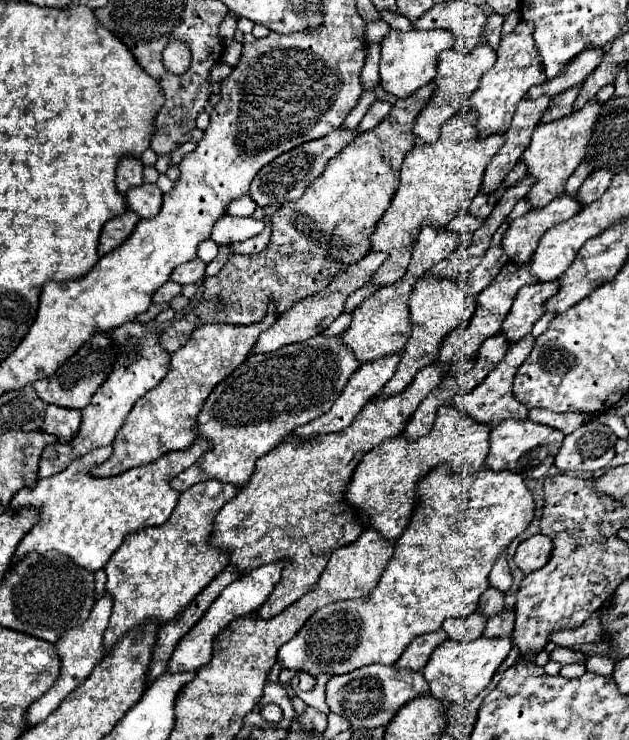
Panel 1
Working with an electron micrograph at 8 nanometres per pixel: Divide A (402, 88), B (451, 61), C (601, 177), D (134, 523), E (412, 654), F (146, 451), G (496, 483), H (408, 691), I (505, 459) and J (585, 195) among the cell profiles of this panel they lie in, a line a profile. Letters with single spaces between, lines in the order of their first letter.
A
B
C J
D
E
F
G
H
I

